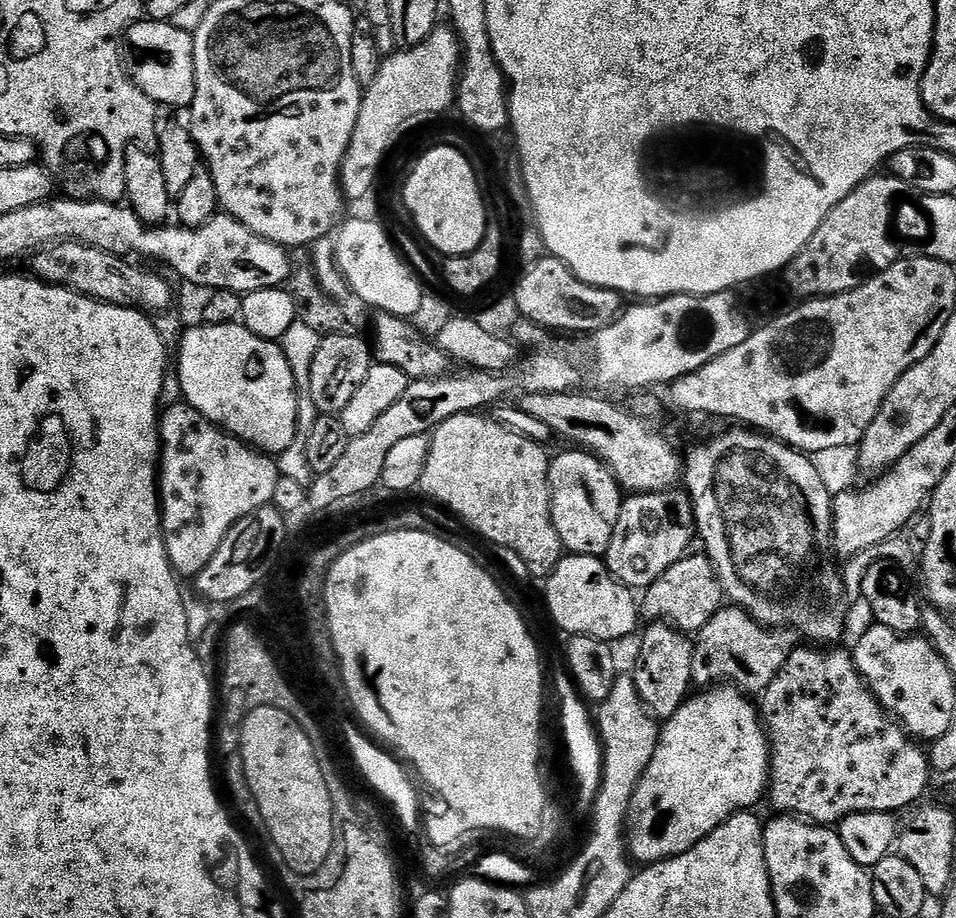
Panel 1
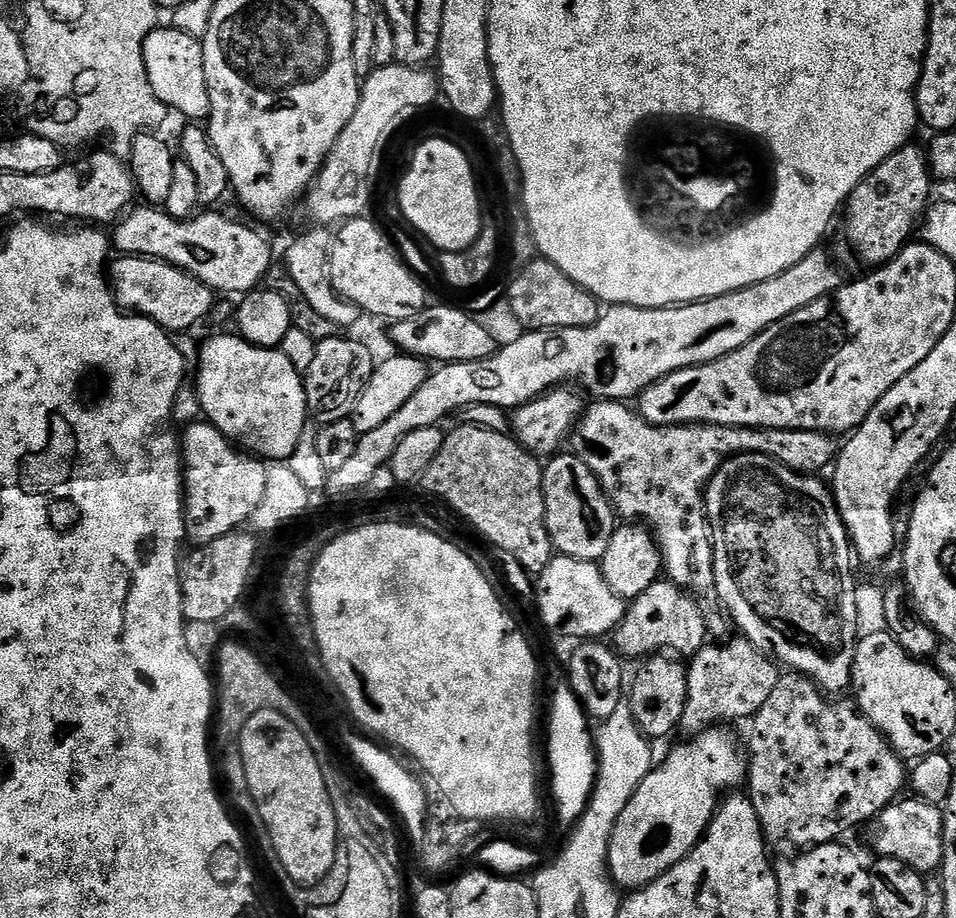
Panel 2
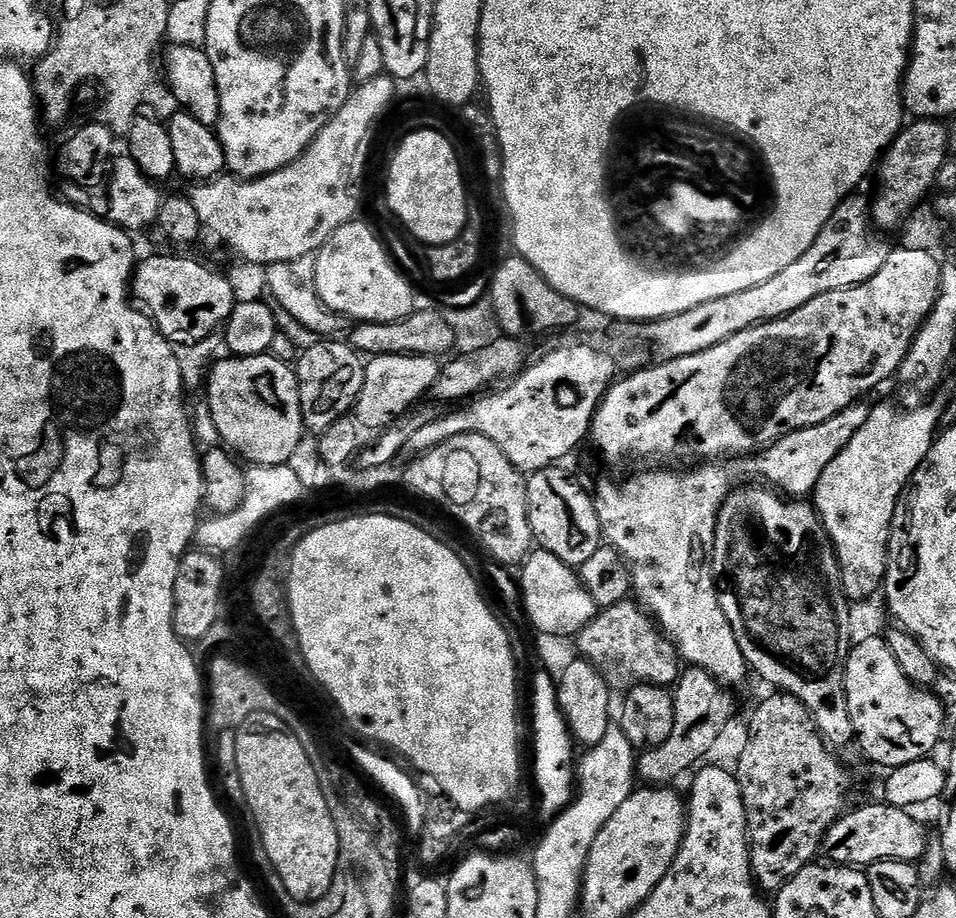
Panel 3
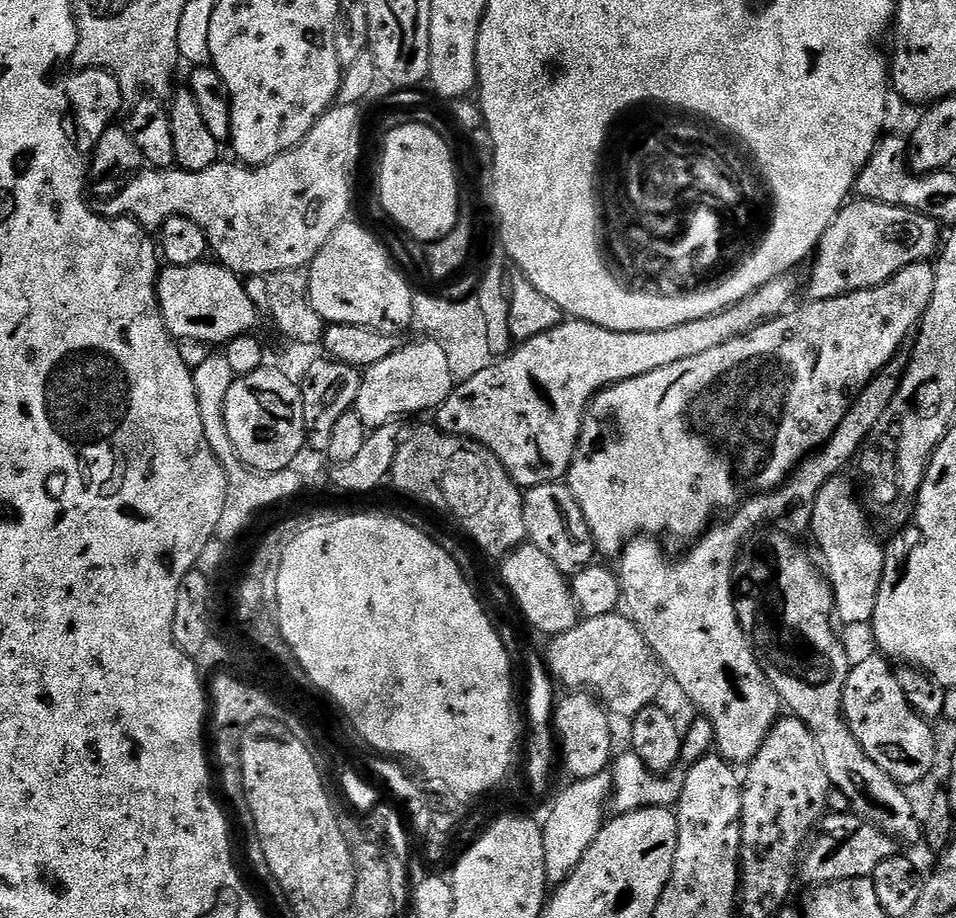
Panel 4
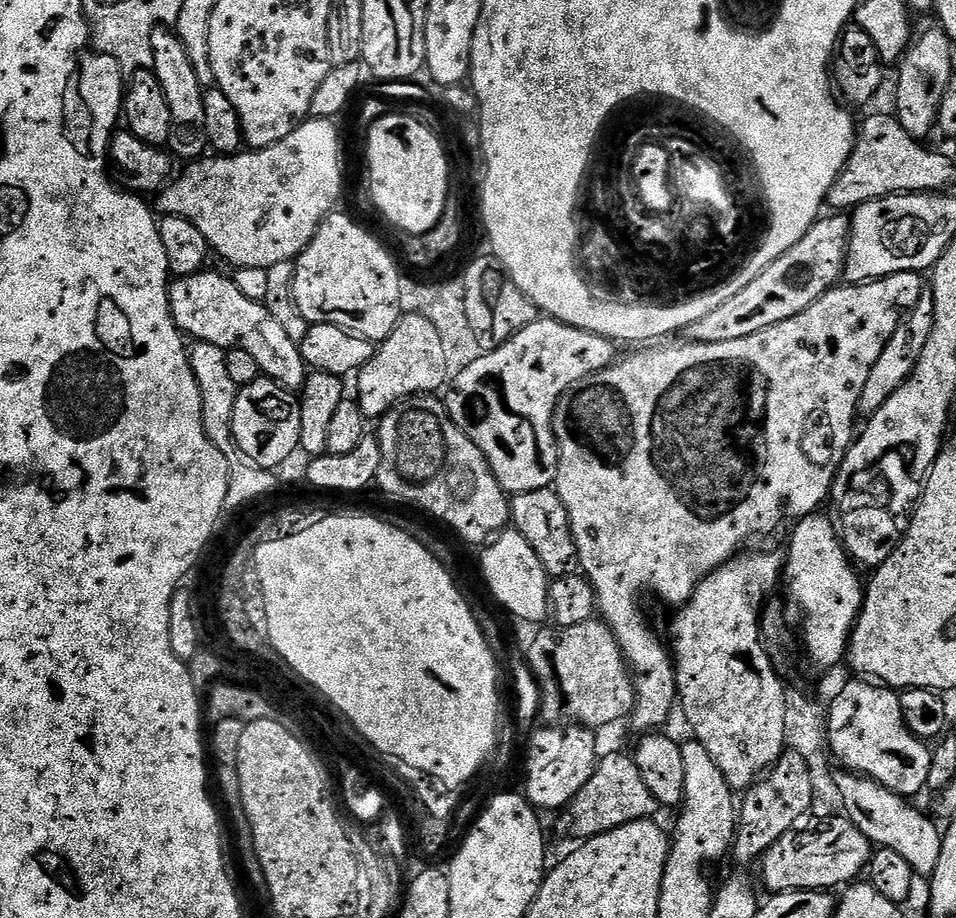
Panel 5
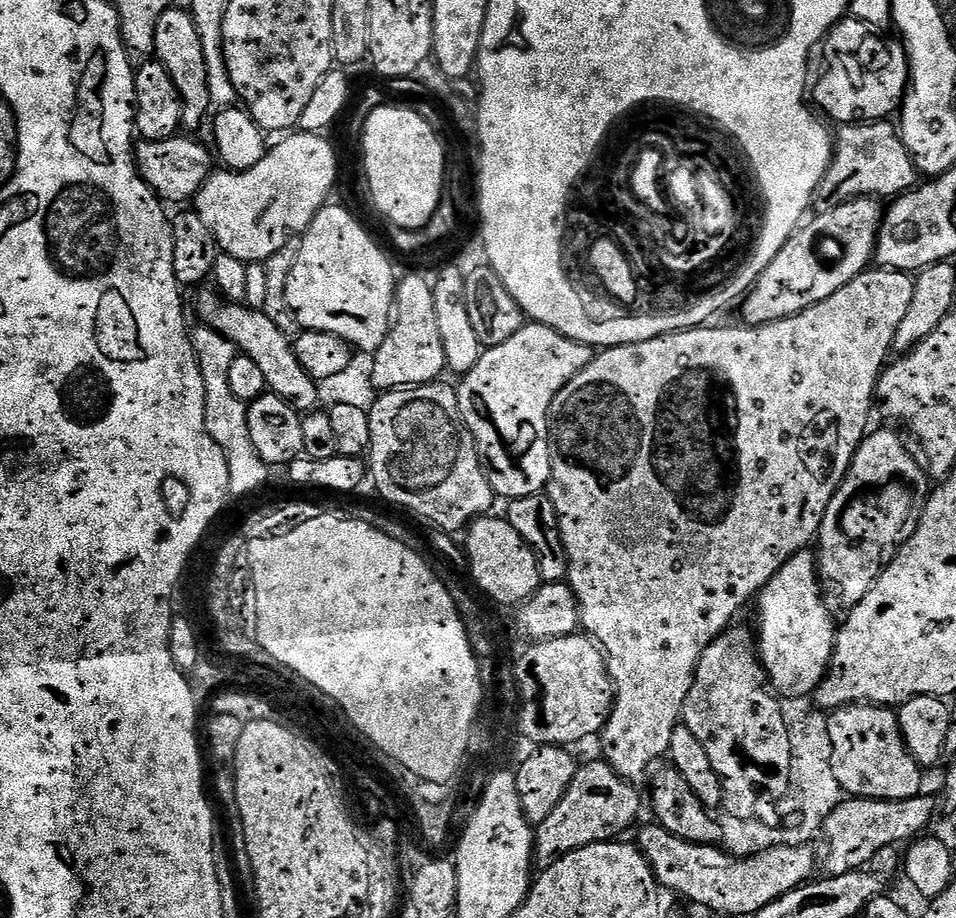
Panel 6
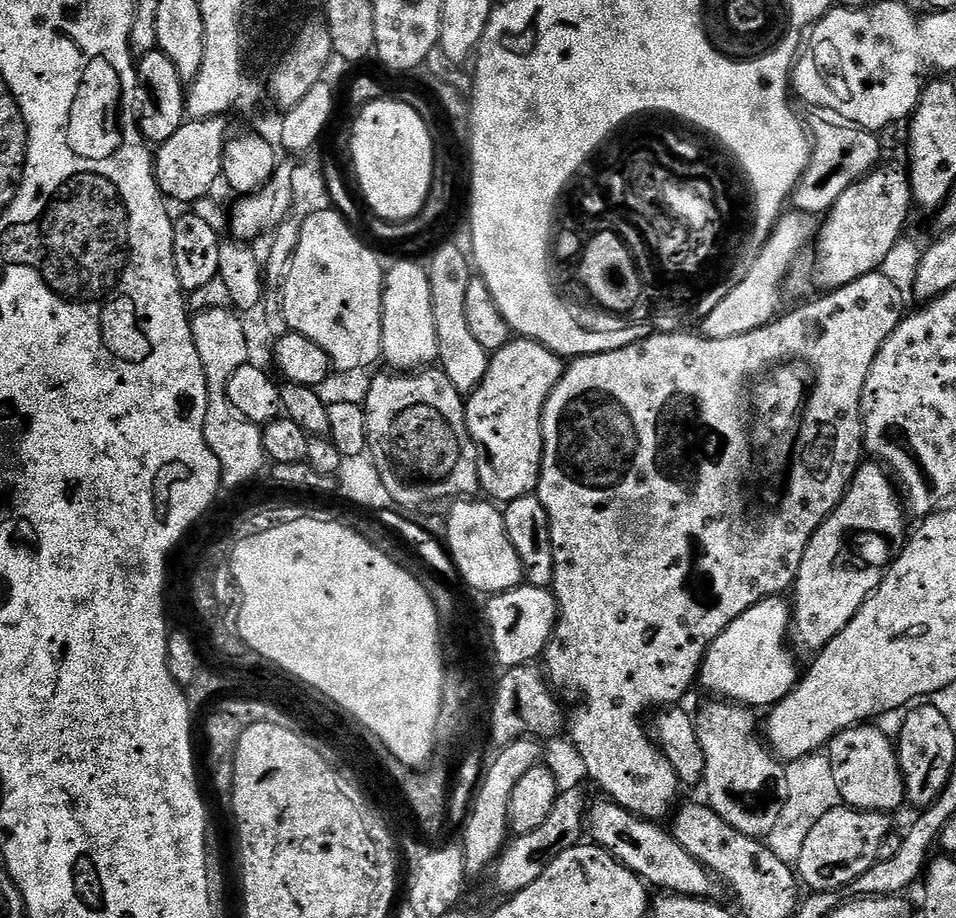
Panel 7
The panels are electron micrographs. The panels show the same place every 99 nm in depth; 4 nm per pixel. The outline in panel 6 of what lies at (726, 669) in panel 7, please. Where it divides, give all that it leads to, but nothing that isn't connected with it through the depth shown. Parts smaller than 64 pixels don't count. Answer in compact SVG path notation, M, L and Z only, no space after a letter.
M805 550L794 554L760 591L759 604L758 655L767 683L780 698L811 697L828 675L832 655L836 653L838 631L837 621L832 621L833 609L820 583L817 553Z

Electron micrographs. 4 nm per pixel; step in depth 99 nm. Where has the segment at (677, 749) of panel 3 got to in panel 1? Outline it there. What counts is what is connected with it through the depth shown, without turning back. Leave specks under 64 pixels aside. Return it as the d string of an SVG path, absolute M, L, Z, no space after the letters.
M724 606L702 626L695 637L693 685L707 690L713 686L731 686L745 694L763 694L774 678L786 666L790 654L798 647L797 633L777 630L757 622L739 606Z

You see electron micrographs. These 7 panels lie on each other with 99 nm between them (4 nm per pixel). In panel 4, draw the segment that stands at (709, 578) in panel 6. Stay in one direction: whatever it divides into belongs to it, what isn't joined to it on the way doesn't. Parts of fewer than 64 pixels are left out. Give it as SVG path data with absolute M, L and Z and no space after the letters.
M928 262L910 264L898 270L884 284L877 288L867 288L857 292L847 292L844 296L829 300L812 300L799 308L793 307L764 324L750 329L744 336L739 336L698 354L694 358L686 358L682 362L674 362L674 366L662 366L662 370L654 370L650 374L642 374L638 378L624 380L621 384L611 384L602 388L591 400L584 412L584 421L580 427L580 437L574 450L574 458L568 467L566 483L574 494L578 506L582 506L582 514L586 518L586 526L590 526L592 540L596 544L597 553L601 557L619 557L624 545L634 536L647 534L653 538L673 536L676 540L695 541L709 527L715 512L723 508L732 510L745 499L747 488L756 490L772 490L785 483L786 477L793 471L794 462L819 449L822 438L831 436L840 424L856 395L867 386L888 365L892 357L901 351L904 338L913 333L920 319L926 314L926 306L930 306L930 294L934 294L934 267Z

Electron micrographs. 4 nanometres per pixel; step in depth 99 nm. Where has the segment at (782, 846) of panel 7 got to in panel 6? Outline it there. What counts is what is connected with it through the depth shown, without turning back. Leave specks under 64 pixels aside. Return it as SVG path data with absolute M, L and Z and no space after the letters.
M782 698L780 709L782 710L783 721L786 722L787 733L790 734L790 782L788 783L788 792L781 796L774 806L778 816L778 824L765 824L760 816L744 819L727 815L721 819L723 830L721 847L732 856L740 859L756 856L766 849L777 848L778 846L809 845L812 842L811 839L815 835L817 837L823 829L826 818L834 812L844 799L844 793L838 785L838 780L834 778L833 762L831 761L833 742L830 740L830 734L826 731L827 717L825 713L816 709L811 701L806 698Z

